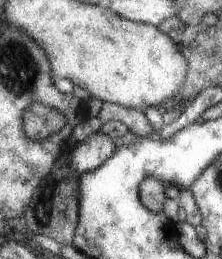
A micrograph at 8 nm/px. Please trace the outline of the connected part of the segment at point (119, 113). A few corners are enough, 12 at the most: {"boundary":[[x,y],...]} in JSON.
{"boundary":[[103,101],[98,115],[105,123],[118,119],[130,135],[155,133],[140,109]]}

